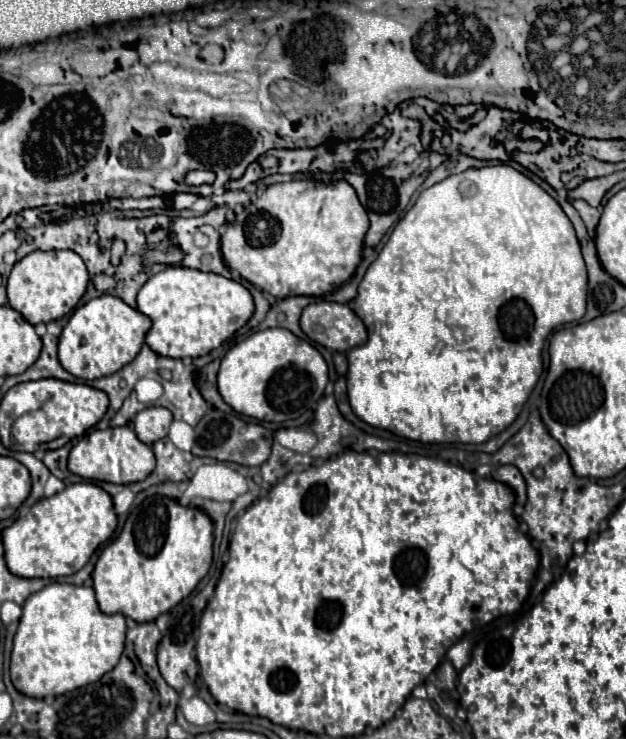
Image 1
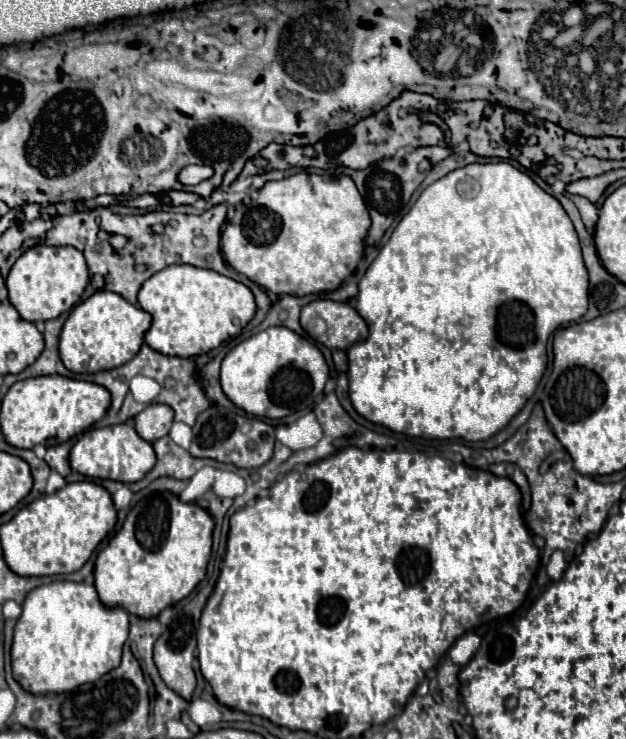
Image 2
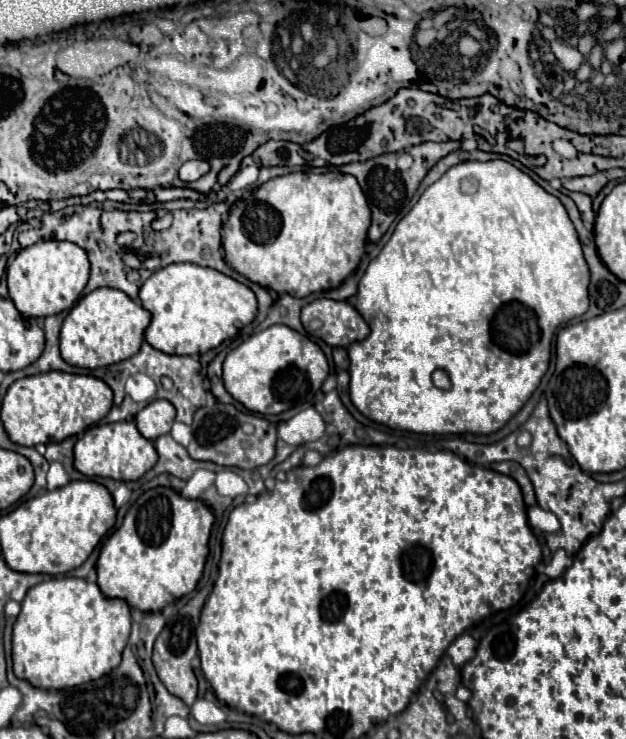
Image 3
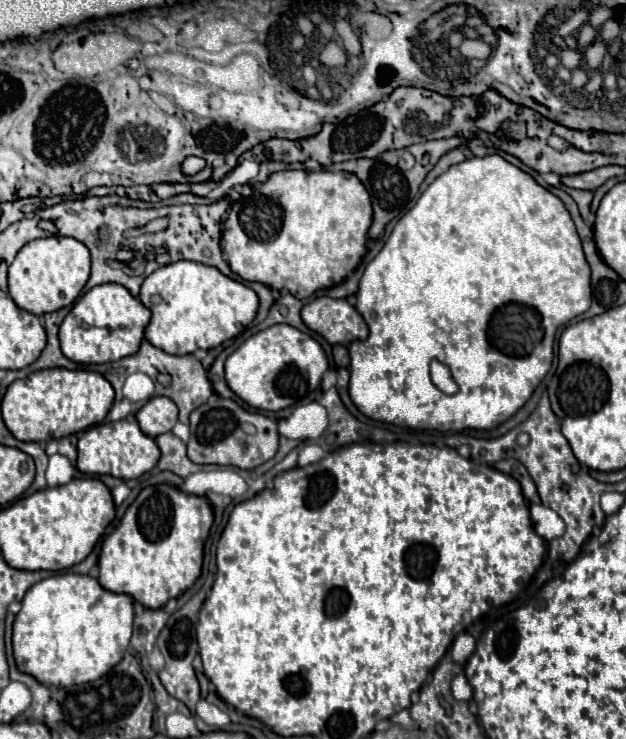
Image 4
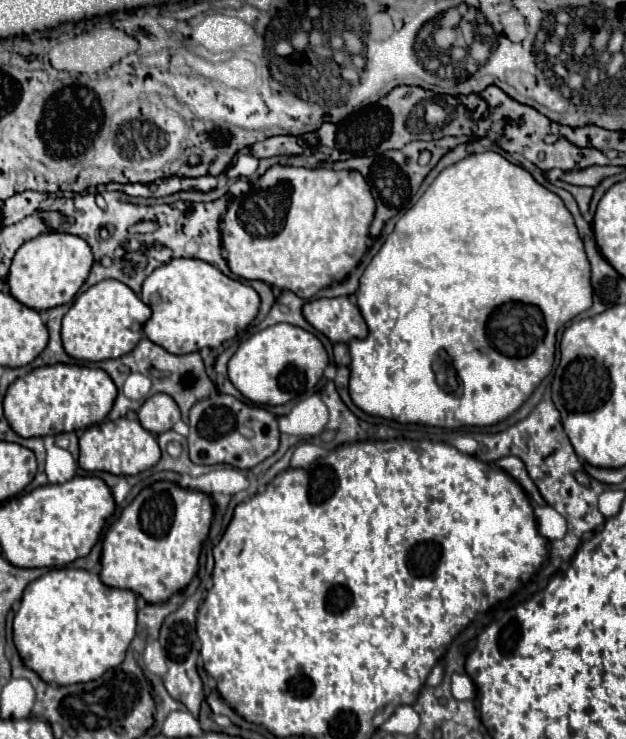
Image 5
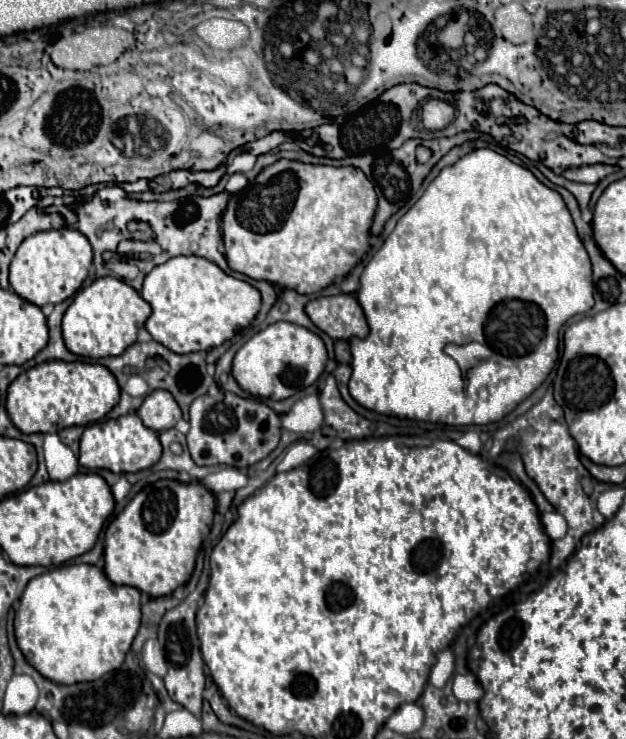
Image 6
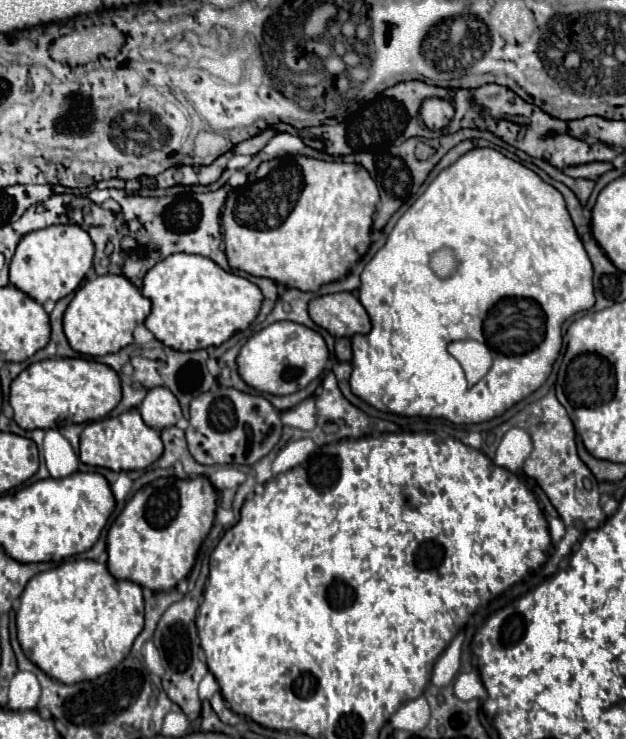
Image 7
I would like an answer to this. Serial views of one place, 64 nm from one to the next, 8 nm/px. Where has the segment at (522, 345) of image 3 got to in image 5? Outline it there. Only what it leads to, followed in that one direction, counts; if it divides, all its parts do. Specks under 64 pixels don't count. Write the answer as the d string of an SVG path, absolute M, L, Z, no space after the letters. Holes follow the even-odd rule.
M482 152L482 154L470 154L464 160L442 170L440 176L420 196L420 200L406 214L402 214L394 232L386 238L380 252L372 258L372 262L364 270L356 298L358 298L358 308L370 330L370 334L364 340L350 342L350 356L352 356L350 398L360 410L364 410L370 416L380 416L380 418L394 420L400 424L422 424L422 426L438 426L438 428L450 428L450 430L462 428L462 426L492 426L492 424L506 420L512 412L516 412L530 398L534 388L548 376L554 364L558 328L592 306L590 264L586 260L584 246L574 226L572 214L568 212L564 202L554 192L538 184L532 178L532 174L526 172L524 168L508 162L496 152ZM510 302L514 302L514 306L534 306L534 308L500 308ZM442 350L448 354L450 368L458 378L456 382L462 386L462 396L450 396L436 384L432 364Z

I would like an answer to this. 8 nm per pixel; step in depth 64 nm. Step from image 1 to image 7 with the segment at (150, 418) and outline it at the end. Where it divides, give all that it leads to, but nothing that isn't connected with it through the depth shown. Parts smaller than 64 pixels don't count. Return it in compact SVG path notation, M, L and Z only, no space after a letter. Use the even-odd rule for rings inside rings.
M152 388L148 390L146 398L142 400L138 408L142 420L156 430L164 430L168 426L174 426L182 418L180 404L168 388Z

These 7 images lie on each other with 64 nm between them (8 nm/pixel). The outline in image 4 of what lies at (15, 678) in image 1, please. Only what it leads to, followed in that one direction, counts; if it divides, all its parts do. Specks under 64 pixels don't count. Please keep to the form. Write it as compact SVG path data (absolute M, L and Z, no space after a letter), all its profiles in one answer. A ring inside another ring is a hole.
M54 574L40 584L34 584L24 600L22 610L16 614L14 622L14 660L20 672L34 676L40 684L46 686L74 686L98 680L108 670L112 670L124 656L124 650L130 644L134 620L134 602L126 594L112 594L104 590L96 578L82 574Z

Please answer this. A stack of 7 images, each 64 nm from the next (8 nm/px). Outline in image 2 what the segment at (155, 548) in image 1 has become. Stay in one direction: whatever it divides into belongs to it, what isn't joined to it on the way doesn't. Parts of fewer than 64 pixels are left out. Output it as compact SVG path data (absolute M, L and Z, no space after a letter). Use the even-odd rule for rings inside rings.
M156 492L142 498L126 516L124 526L116 532L106 548L98 552L94 576L96 592L106 608L124 608L128 614L138 618L154 618L164 608L186 598L198 582L206 576L206 568L212 556L212 516L198 504L184 504L170 492Z

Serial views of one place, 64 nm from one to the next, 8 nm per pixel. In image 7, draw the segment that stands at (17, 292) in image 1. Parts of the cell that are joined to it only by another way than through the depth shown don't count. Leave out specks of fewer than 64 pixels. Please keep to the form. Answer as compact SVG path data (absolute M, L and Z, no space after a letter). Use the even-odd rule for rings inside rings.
M58 224L58 226L48 226L36 232L30 232L28 236L24 236L16 248L16 254L10 262L10 284L16 286L20 292L28 294L32 300L36 300L38 304L44 304L46 300L58 302L64 296L72 294L80 282L86 278L90 266L92 266L92 258L94 258L94 244L90 240L90 236L78 226L78 224Z

